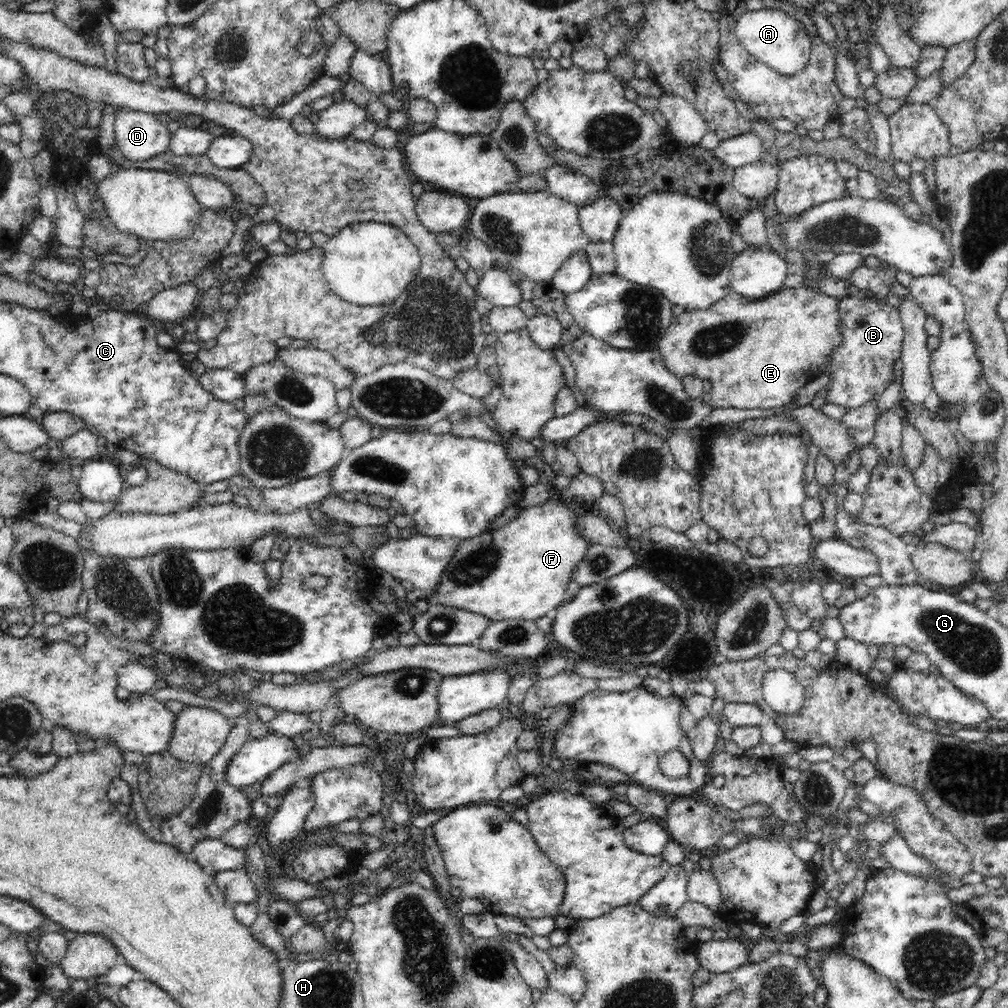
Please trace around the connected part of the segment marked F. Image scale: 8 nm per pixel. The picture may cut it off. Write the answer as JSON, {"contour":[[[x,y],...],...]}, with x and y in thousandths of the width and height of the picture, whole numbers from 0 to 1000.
{"contour":[[[548,490],[544,498],[536,502],[516,504],[514,512],[504,520],[456,537],[440,569],[437,571],[437,581],[426,596],[448,604],[464,605],[489,617],[511,614],[532,616],[549,610],[552,603],[560,599],[560,588],[568,576],[567,566],[575,562],[585,540],[570,524],[575,508],[572,502],[559,499],[554,491]]]}

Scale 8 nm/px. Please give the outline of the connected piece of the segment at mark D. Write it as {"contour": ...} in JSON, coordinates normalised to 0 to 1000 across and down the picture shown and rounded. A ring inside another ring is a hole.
{"contour":[[[119,107],[114,110],[113,132],[117,150],[131,162],[166,151],[172,134],[155,114]]]}

